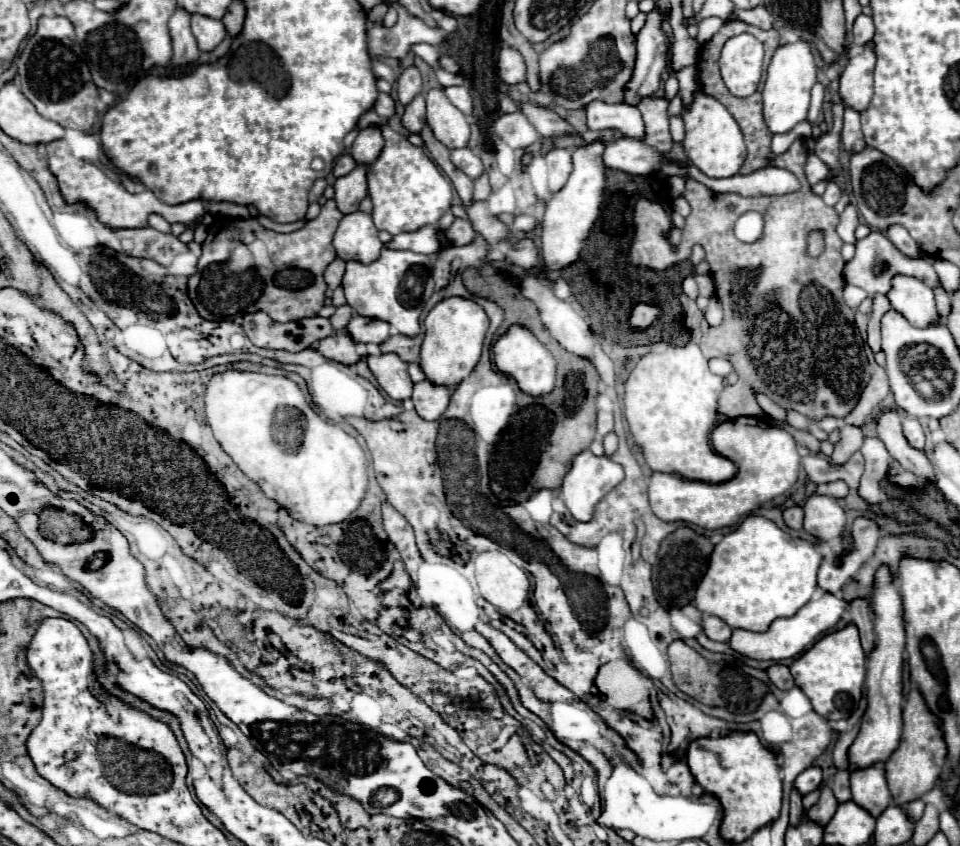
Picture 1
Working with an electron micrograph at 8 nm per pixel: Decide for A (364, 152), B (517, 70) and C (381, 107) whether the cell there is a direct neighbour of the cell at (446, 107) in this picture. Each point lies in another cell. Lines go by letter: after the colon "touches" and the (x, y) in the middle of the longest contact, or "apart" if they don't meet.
A: apart
B: apart
C: apart

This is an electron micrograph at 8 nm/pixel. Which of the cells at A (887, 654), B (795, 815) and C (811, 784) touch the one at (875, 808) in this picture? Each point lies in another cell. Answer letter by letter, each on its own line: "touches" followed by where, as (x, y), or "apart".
A: touches (866, 767)
B: apart
C: apart

